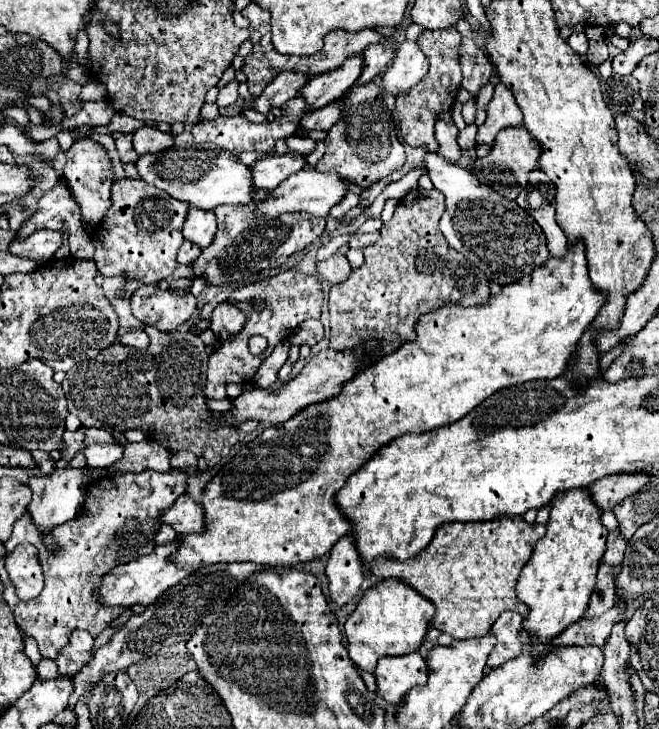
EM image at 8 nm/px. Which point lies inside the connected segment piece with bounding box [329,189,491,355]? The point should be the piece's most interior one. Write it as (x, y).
(410, 270)

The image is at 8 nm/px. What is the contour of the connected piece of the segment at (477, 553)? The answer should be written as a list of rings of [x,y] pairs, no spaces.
[[[499,517],[489,525],[449,523],[441,525],[433,541],[413,559],[389,561],[379,557],[371,573],[383,579],[397,577],[431,599],[437,615],[431,625],[455,639],[475,639],[489,633],[491,625],[503,611],[529,615],[529,607],[515,595],[515,585],[523,565],[529,561],[535,543],[545,535],[545,525],[527,523],[523,517]]]

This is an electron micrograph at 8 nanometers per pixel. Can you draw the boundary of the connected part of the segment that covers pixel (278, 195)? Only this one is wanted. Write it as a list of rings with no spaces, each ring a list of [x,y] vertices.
[[[305,169],[305,171],[299,171],[293,177],[285,179],[281,185],[277,185],[277,189],[269,191],[267,199],[257,203],[255,215],[271,219],[271,221],[275,221],[283,213],[291,213],[291,211],[307,211],[315,217],[325,217],[329,213],[329,209],[345,197],[347,191],[353,191],[357,195],[361,193],[361,189],[357,185],[349,185],[349,183],[341,181],[337,175],[323,175],[323,173],[317,173],[315,169]]]

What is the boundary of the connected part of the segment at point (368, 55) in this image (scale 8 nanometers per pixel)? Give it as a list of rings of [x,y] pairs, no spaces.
[[[385,39],[379,45],[371,45],[369,49],[365,49],[363,53],[363,71],[359,75],[359,79],[355,81],[353,87],[357,85],[365,85],[369,81],[373,81],[375,77],[379,77],[387,65],[393,59],[393,51],[395,51],[395,41],[393,39]]]

